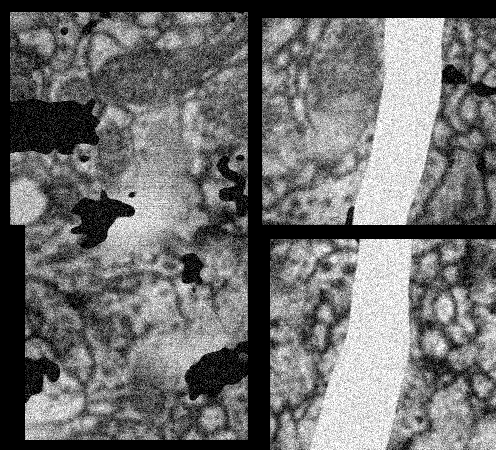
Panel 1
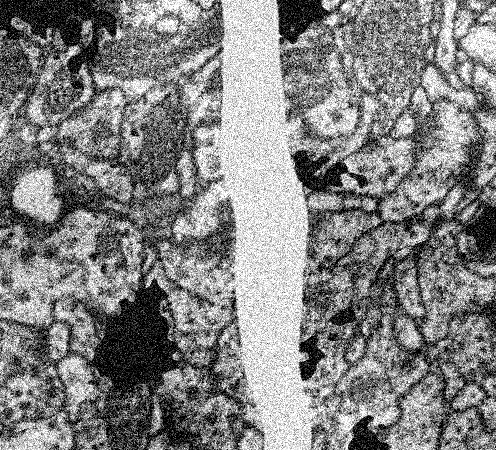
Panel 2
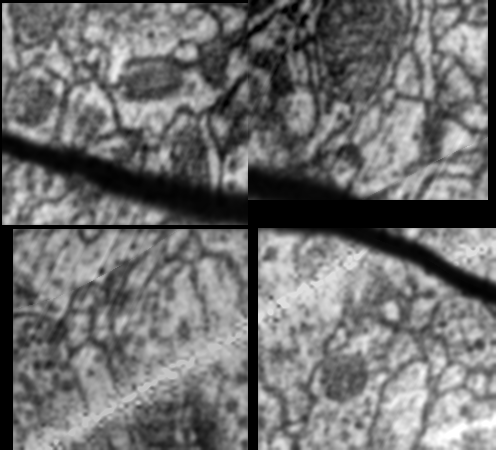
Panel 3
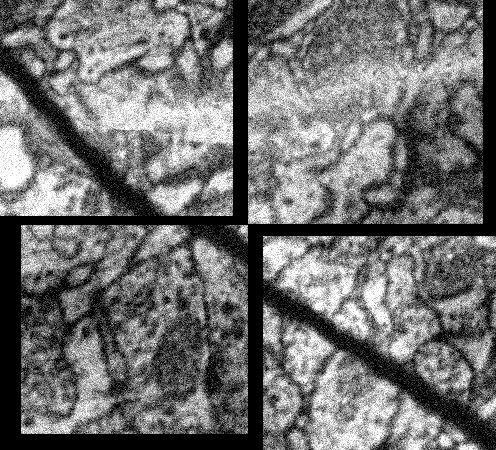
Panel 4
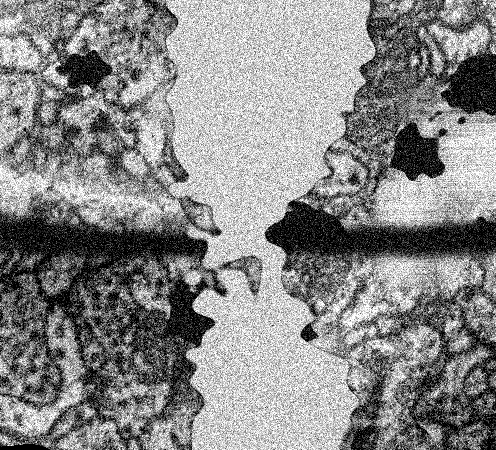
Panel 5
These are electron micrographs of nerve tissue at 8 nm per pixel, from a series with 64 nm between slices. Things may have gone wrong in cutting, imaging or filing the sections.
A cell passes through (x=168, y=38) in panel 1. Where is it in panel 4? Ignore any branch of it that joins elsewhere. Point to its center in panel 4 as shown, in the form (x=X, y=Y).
(x=156, y=59)

